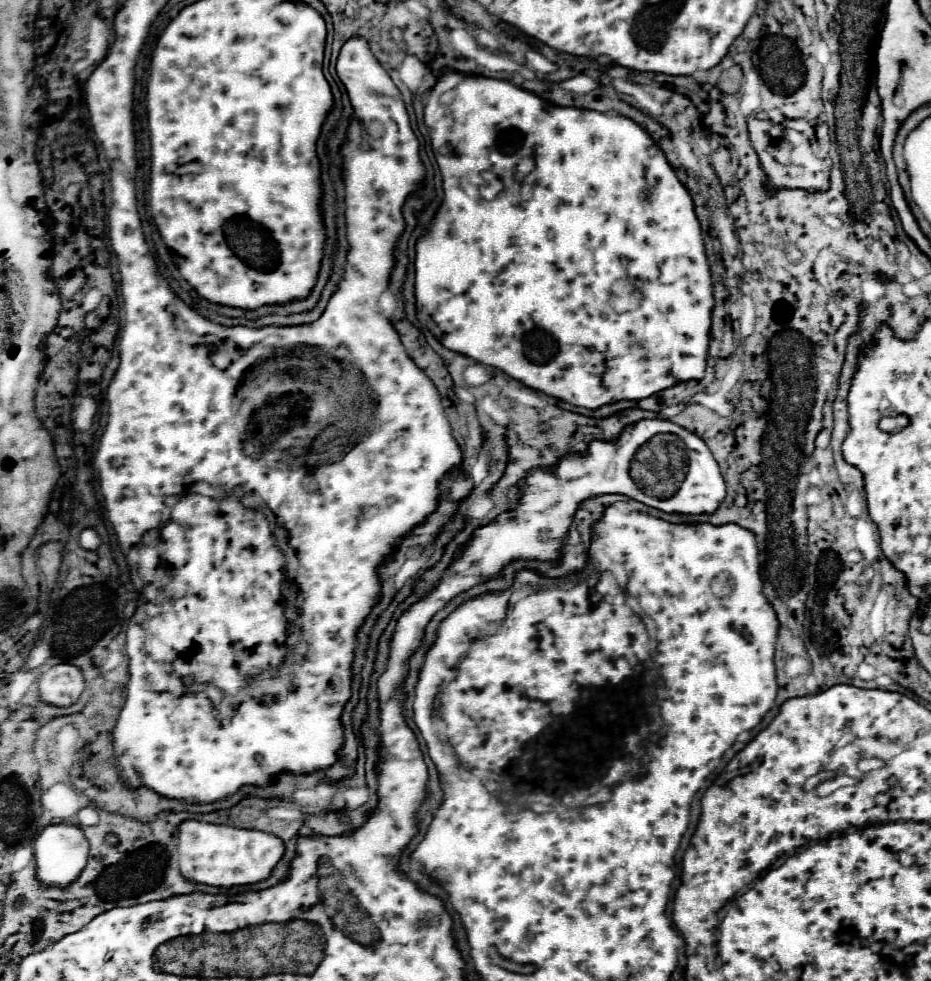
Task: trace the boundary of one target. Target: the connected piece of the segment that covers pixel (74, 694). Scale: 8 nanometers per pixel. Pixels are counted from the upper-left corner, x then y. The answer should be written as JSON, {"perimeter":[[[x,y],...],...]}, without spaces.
{"perimeter":[[[55,664],[39,678],[41,700],[55,706],[75,704],[85,688],[81,668],[73,664]]]}

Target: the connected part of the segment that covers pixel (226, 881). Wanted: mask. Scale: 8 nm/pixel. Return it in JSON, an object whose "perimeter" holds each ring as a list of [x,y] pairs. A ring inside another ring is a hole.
{"perimeter":[[[193,818],[183,820],[177,826],[177,838],[181,874],[187,880],[219,888],[245,886],[265,880],[271,874],[275,862],[283,856],[283,842],[273,834],[233,826],[219,826]]]}

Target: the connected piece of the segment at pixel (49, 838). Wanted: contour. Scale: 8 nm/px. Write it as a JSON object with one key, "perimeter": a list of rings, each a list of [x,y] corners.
{"perimeter":[[[55,824],[43,828],[43,832],[35,842],[35,848],[37,848],[37,878],[45,886],[71,884],[73,880],[79,878],[79,872],[85,868],[89,858],[89,842],[85,840],[83,832],[71,824]]]}

